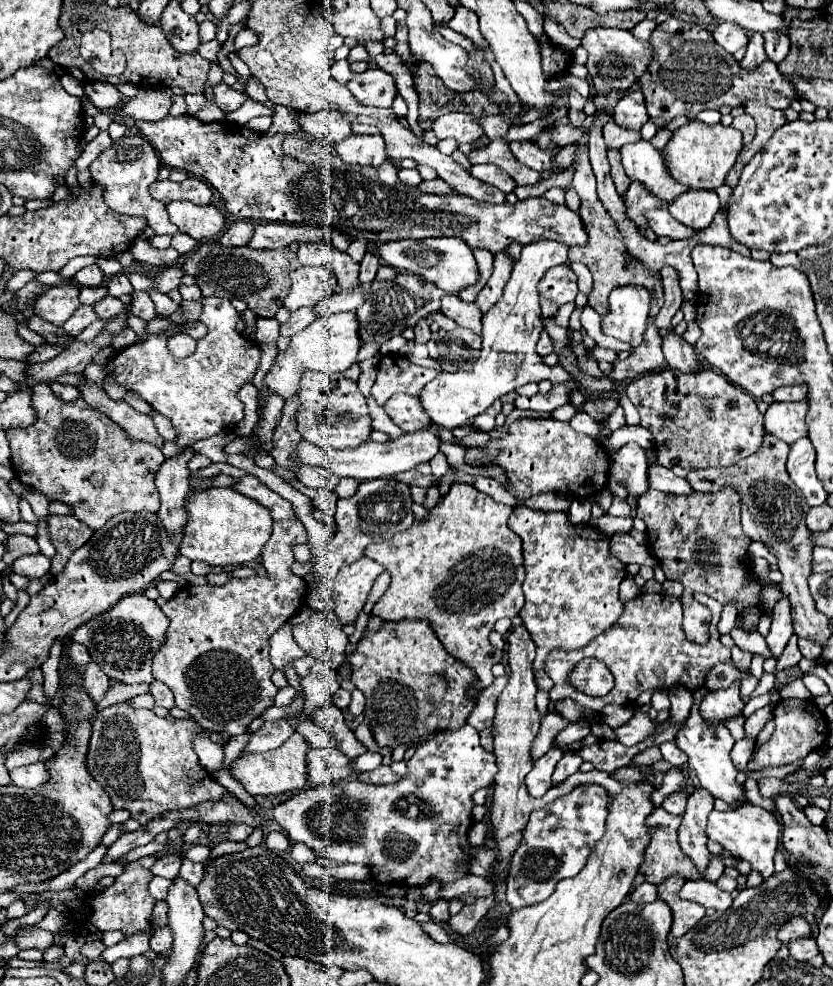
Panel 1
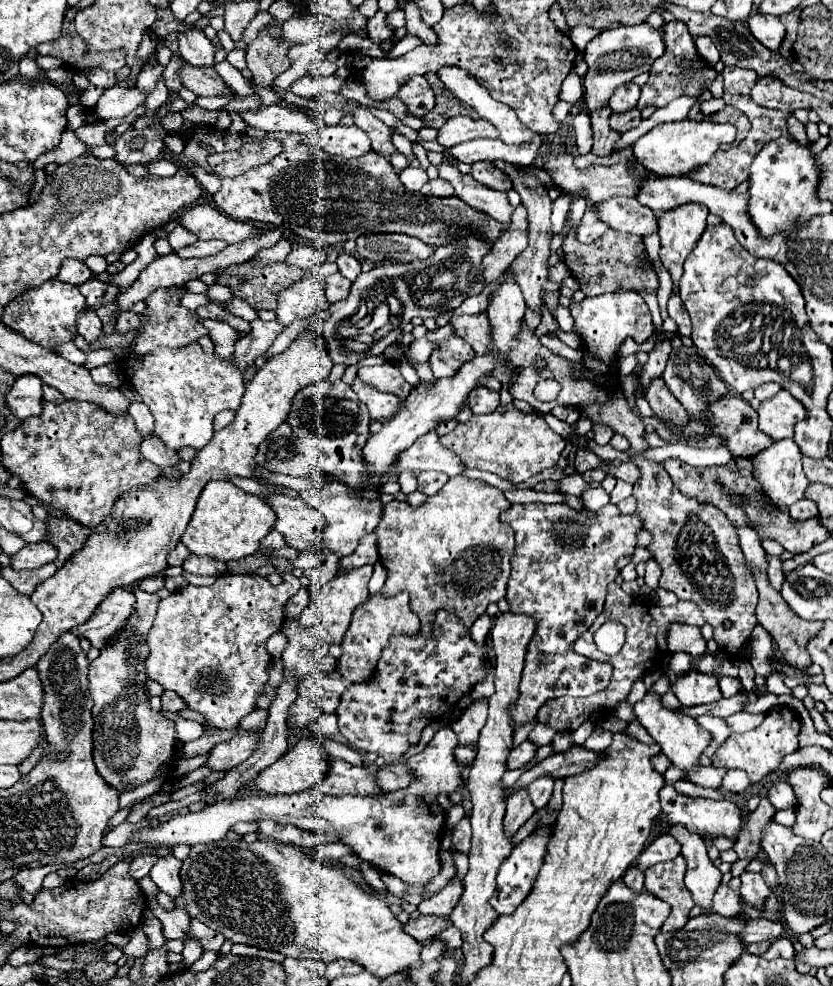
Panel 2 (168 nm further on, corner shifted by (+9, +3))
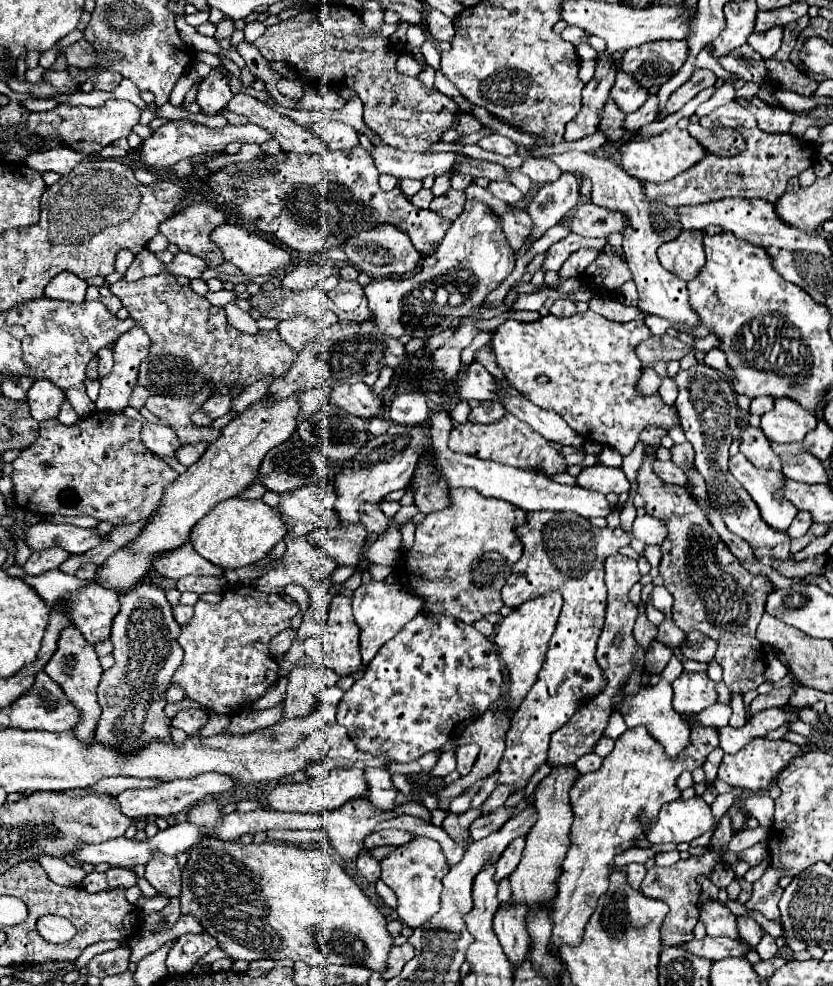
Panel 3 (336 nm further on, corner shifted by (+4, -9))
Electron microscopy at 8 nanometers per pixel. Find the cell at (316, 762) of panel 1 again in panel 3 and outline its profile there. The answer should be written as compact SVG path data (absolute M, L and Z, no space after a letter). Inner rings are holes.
M371 798L367 800L349 800L347 804L343 804L343 808L335 808L335 812L325 812L325 830L331 838L331 844L333 848L337 850L337 854L345 860L353 860L357 858L359 850L363 848L363 838L367 834L373 832L373 828L389 818L397 818L397 816L403 816L403 814L409 814L409 816L417 816L417 818L423 818L427 822L431 822L431 812L423 806L423 804L415 804L415 802L405 802L405 804L397 804L397 808L393 808L391 812L381 812L379 808L375 808L371 804Z

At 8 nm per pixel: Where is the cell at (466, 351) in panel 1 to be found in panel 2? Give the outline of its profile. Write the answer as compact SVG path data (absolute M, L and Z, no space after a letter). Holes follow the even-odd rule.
M452 336L440 342L438 352L430 356L430 366L436 378L452 378L462 364L474 360L474 350L462 338Z

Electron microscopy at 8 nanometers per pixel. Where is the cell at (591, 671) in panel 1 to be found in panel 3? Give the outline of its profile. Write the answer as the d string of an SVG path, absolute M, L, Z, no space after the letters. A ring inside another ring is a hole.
M541 510L541 512L529 512L527 522L523 526L519 526L515 532L517 532L519 540L523 542L523 556L515 564L511 576L507 578L507 582L501 590L505 606L515 608L527 600L537 598L539 594L547 594L553 590L557 590L565 600L555 636L553 636L551 646L549 646L549 654L545 656L545 662L543 662L543 668L537 676L537 682L531 686L525 700L521 702L521 706L517 708L517 712L511 718L511 728L509 728L507 740L505 740L507 750L501 758L501 764L499 764L499 772L501 772L499 782L515 784L515 788L519 790L519 788L525 788L527 780L537 770L537 766L547 760L547 748L549 748L551 732L561 728L563 724L567 724L569 718L579 708L583 708L583 704L587 704L587 700L591 700L591 696L597 696L607 684L607 680L603 678L603 670L599 668L599 664L595 660L595 644L597 644L597 638L599 638L603 622L605 622L605 604L607 604L607 586L603 580L605 558L611 554L619 554L619 550L629 546L633 538L649 542L649 544L661 544L667 536L667 528L661 520L657 520L649 514L637 516L633 522L633 530L625 532L623 528L615 528L615 530L597 528L587 518L583 518L575 512L545 512L545 510Z

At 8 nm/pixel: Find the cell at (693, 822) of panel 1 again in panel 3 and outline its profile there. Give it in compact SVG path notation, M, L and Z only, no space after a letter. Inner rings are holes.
M705 898L705 900L697 900L699 906L699 920L705 924L707 928L707 936L715 938L715 936L727 936L727 938L739 938L737 934L737 924L735 924L735 914L721 904L717 898Z

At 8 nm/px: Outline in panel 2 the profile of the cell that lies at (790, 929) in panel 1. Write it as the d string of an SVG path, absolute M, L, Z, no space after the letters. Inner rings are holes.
M750 918L746 920L746 926L742 932L738 932L742 944L752 944L752 942L762 942L770 940L774 942L780 938L784 932L784 926L780 922L770 922L766 918Z

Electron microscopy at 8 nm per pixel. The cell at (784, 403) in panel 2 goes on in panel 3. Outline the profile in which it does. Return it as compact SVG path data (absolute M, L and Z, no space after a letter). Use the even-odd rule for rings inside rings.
M789 398L775 400L775 408L761 416L761 430L771 442L777 444L801 442L815 426L817 418Z

